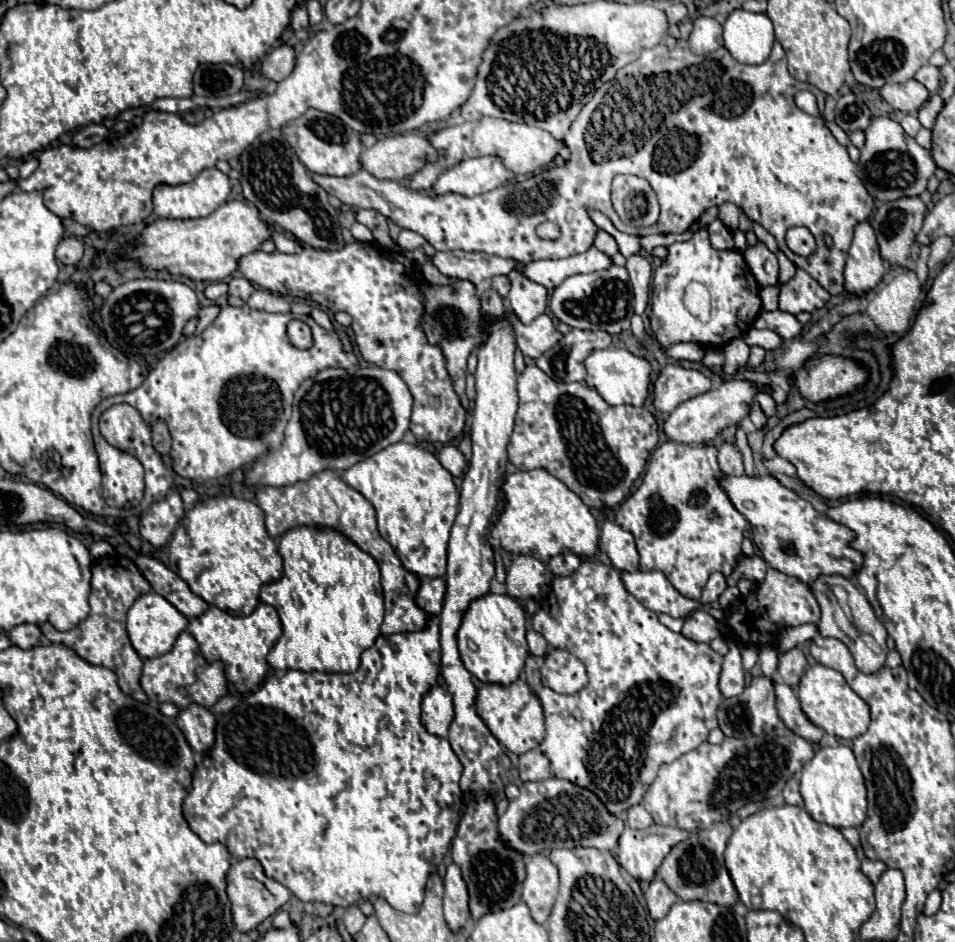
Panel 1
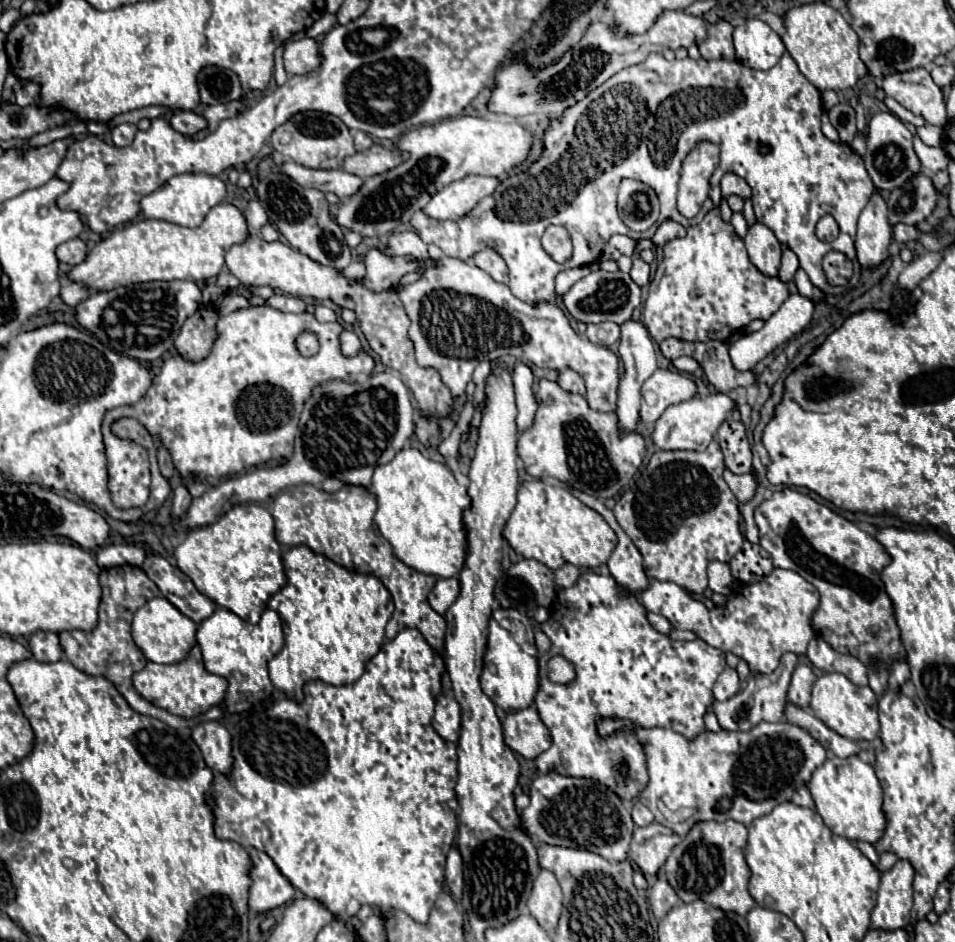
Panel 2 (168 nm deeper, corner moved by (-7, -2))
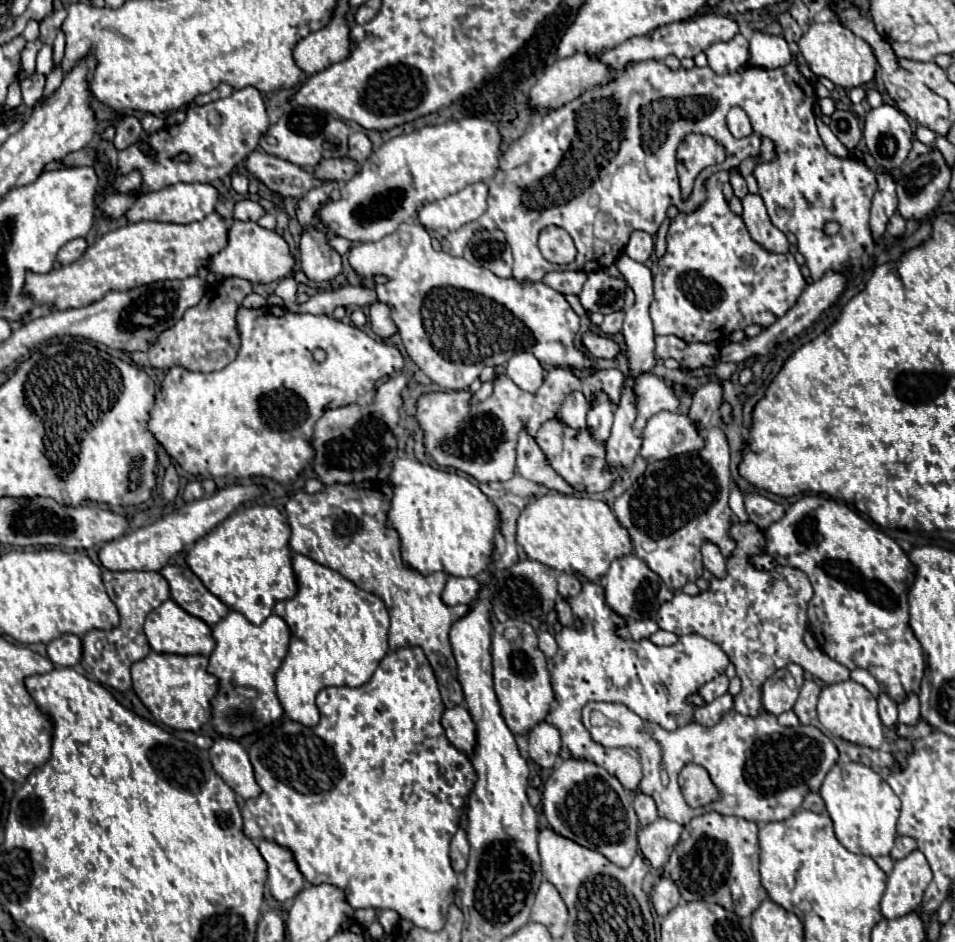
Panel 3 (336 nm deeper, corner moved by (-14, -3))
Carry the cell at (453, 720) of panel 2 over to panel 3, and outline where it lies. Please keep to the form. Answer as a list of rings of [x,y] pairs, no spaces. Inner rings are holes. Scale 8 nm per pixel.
[[[464,706],[450,708],[442,714],[442,726],[450,744],[472,756],[476,748],[476,724]]]

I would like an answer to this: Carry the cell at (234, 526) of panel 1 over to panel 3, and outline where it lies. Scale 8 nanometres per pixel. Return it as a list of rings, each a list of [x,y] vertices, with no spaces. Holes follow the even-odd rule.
[[[255,504],[234,512],[202,536],[188,550],[186,562],[228,608],[240,612],[252,624],[262,624],[272,614],[276,602],[288,600],[298,592],[288,540],[290,528],[286,518],[272,505]]]

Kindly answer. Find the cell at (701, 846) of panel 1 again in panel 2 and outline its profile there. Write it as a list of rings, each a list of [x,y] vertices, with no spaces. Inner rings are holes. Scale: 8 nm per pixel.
[[[737,821],[697,823],[669,855],[665,863],[667,881],[671,883],[679,899],[685,903],[701,899],[723,911],[735,911],[739,915],[747,915],[749,909],[755,907],[755,901],[747,891],[749,867],[745,863],[743,853],[745,845],[747,845],[747,829]]]

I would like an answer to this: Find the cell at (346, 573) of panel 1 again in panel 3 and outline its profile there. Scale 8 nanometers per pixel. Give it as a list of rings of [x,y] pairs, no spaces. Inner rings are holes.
[[[294,554],[292,564],[298,576],[298,594],[274,606],[274,614],[278,614],[292,632],[288,654],[276,674],[276,694],[286,718],[302,726],[316,726],[320,720],[316,696],[322,688],[358,688],[372,678],[388,652],[390,620],[378,596],[356,588],[336,570],[304,554]]]

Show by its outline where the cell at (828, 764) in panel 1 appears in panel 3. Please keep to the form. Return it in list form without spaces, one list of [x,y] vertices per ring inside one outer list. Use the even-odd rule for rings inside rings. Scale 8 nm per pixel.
[[[838,762],[826,776],[820,796],[834,822],[836,838],[854,854],[888,856],[896,840],[900,798],[872,768],[858,762]]]

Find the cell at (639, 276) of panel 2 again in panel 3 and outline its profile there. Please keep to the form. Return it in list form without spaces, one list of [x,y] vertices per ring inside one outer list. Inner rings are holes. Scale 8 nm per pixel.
[[[634,230],[630,234],[630,240],[626,244],[626,254],[638,262],[646,262],[650,258],[650,252],[654,250],[654,242],[652,242],[652,236],[642,232],[642,230]]]

